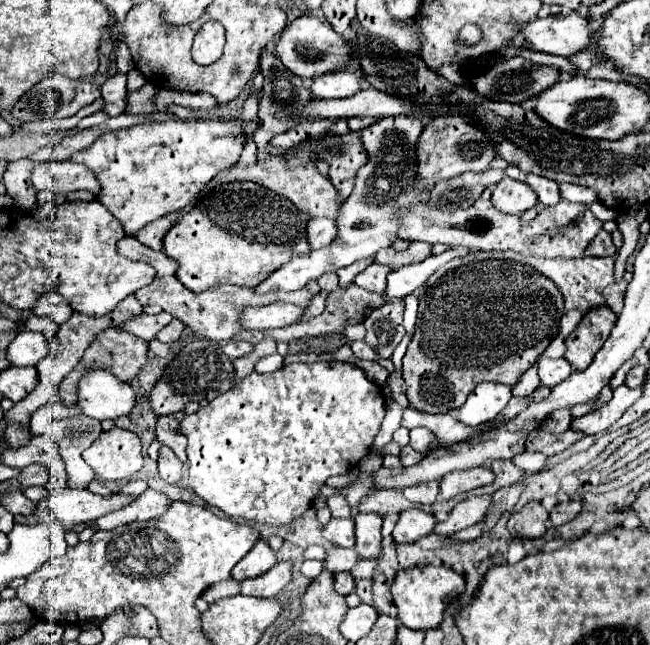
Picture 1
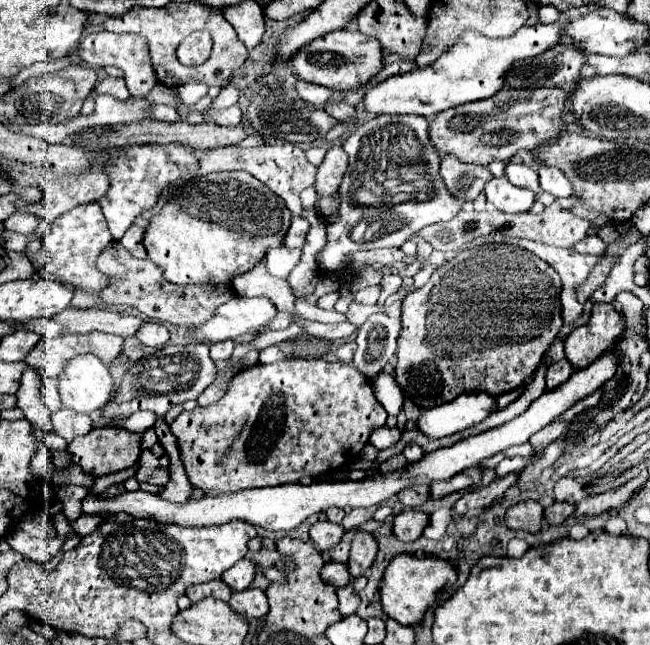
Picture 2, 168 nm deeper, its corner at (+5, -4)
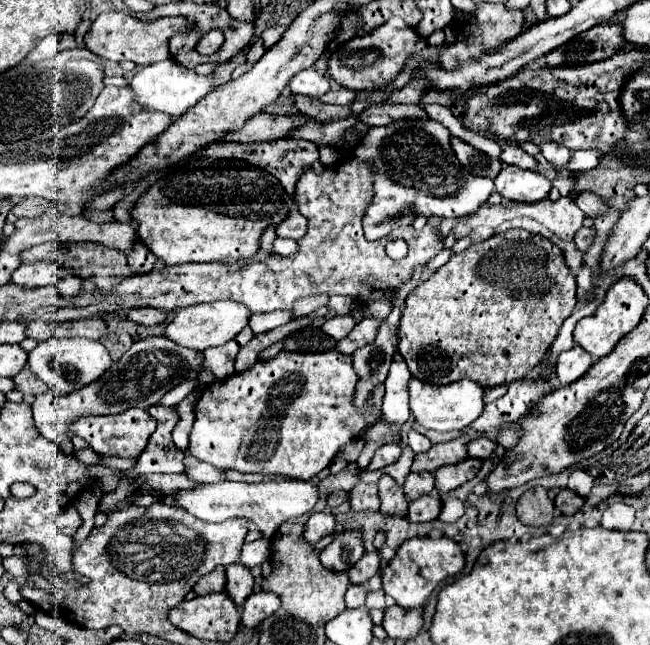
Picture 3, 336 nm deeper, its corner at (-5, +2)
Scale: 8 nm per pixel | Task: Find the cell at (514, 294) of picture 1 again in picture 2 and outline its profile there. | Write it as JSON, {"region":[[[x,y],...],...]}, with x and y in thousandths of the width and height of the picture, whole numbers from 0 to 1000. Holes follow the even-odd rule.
{"region":[[[783,380],[709,389],[620,467],[620,510],[611,538],[611,594],[645,631],[663,634],[709,609],[783,609],[826,575],[863,513],[863,436],[817,392]],[[694,522],[722,522],[743,544],[694,544]]]}

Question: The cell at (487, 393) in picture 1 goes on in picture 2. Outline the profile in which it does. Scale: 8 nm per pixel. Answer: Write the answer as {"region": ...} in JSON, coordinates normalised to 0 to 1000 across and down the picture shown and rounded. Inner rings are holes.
{"region":[[[746,606],[709,609],[709,616],[694,625],[666,634],[648,634],[642,665],[663,681],[675,681],[740,656],[758,637],[765,637],[765,616]]]}

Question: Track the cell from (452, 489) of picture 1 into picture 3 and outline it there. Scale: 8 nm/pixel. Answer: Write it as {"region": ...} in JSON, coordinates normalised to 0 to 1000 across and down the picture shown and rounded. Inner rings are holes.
{"region":[[[718,709],[715,715],[700,718],[700,721],[682,721],[678,727],[672,727],[666,733],[669,758],[675,761],[675,767],[685,767],[685,764],[709,755],[712,749],[725,746],[737,727],[740,727],[740,712],[728,712],[728,709]]]}

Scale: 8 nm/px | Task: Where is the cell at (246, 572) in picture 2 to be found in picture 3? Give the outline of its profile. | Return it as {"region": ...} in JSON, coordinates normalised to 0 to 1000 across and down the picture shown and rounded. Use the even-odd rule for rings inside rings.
{"region":[[[365,873],[349,876],[349,901],[346,901],[346,922],[371,941],[374,932],[386,922],[389,916],[389,891],[383,888],[380,879],[368,879]]]}

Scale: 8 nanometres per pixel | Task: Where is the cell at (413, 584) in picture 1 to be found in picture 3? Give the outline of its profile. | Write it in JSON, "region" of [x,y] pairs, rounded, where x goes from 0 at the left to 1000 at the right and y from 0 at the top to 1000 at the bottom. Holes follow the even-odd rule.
{"region":[[[635,833],[611,851],[608,864],[586,885],[589,916],[592,916],[592,922],[605,926],[611,938],[626,941],[626,944],[645,944],[657,935],[663,916],[688,895],[709,888],[712,876],[715,876],[712,854],[709,854],[706,842],[700,842],[697,836],[691,836],[691,833],[675,833],[675,836]]]}

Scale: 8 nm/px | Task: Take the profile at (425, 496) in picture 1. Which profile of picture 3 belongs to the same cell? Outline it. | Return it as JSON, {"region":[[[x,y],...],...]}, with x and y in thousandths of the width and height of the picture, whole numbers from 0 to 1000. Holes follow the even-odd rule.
{"region":[[[660,730],[629,733],[620,755],[623,755],[623,767],[629,774],[642,774],[642,771],[648,771],[654,764],[663,764],[669,758],[669,743],[666,743],[666,736]]]}

